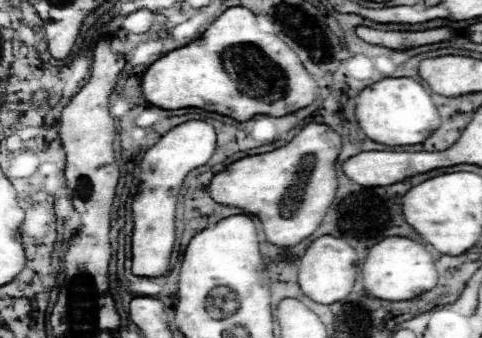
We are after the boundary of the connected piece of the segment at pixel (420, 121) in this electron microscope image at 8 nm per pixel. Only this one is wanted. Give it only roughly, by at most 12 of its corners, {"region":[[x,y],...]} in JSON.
{"region":[[387,77],[357,95],[377,143],[423,143],[439,125],[429,91]]}

